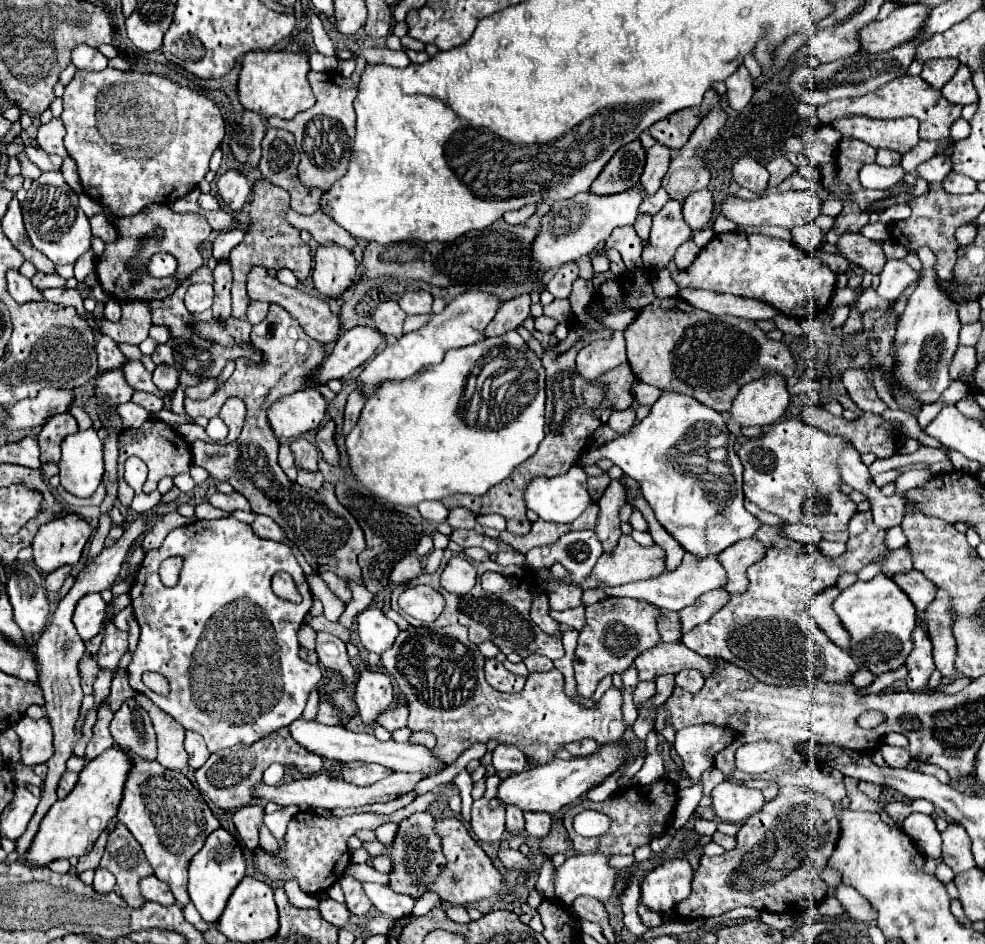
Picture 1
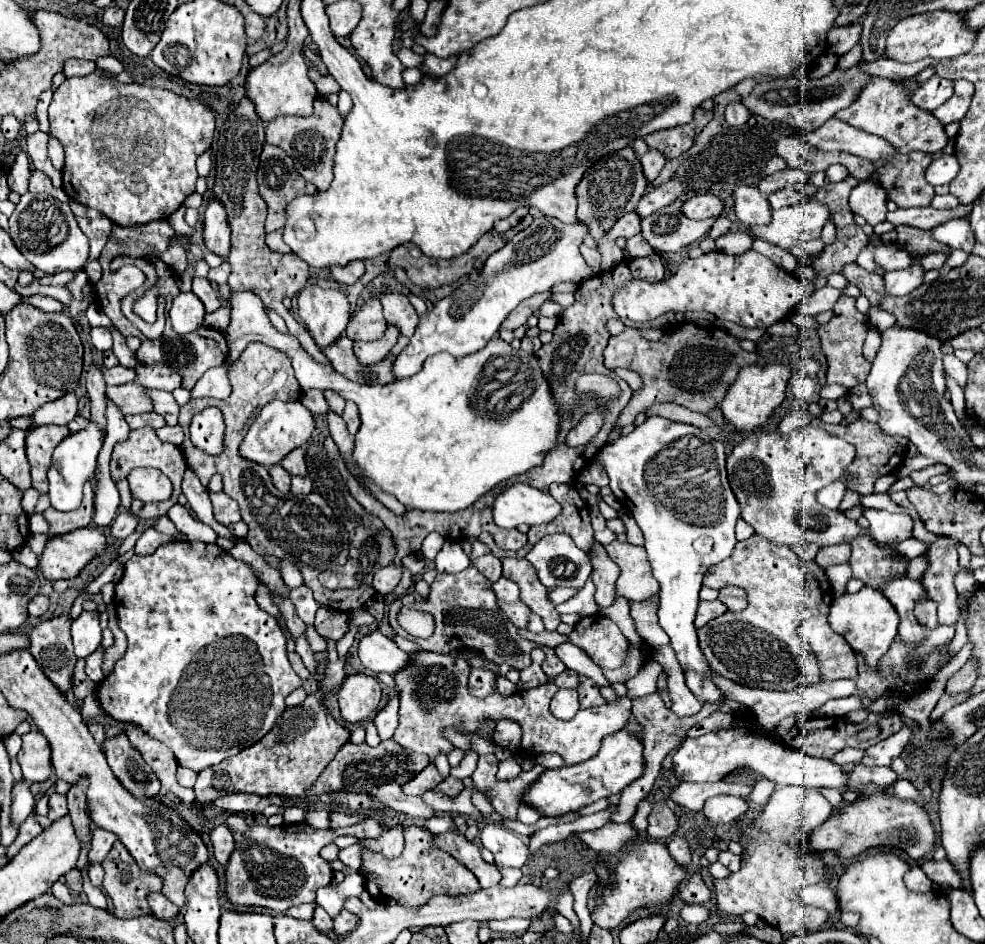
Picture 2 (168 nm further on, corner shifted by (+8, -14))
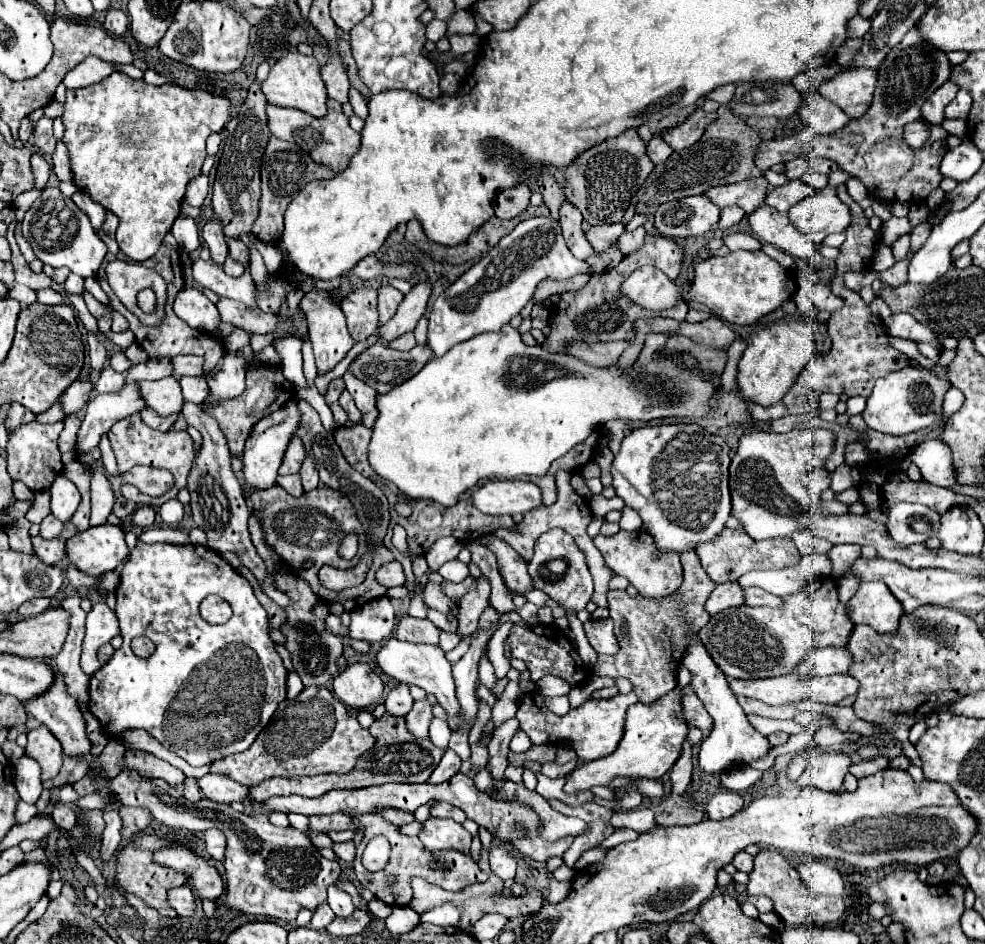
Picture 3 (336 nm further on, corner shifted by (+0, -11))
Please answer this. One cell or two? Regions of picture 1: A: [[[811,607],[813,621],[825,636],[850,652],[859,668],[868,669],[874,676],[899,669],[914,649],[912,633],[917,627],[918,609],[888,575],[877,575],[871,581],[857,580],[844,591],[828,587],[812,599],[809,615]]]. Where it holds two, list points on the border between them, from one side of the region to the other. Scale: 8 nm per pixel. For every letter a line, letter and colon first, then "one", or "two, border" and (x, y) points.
A: two, border (841, 591), (832, 601), (831, 608), (849, 635), (850, 651)

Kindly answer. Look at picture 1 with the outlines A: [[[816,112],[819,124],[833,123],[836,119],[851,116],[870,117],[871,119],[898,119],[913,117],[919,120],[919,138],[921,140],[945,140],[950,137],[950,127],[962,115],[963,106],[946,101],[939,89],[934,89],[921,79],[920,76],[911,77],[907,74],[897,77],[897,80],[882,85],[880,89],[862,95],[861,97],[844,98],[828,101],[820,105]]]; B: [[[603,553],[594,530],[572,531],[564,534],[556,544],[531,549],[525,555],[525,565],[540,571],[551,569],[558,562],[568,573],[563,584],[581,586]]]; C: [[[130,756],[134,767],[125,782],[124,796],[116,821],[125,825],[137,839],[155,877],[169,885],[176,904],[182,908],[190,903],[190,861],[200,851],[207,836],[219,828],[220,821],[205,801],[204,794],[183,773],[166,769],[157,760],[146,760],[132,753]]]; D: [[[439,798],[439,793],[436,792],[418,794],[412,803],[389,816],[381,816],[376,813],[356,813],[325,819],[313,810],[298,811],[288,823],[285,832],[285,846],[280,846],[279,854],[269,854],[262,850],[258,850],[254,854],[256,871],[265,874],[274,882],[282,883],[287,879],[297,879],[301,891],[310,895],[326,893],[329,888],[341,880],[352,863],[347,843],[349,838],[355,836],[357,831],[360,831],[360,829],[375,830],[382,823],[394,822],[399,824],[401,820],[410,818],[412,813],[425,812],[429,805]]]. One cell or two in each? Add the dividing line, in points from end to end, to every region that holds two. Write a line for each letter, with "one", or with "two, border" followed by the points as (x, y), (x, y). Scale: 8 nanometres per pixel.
A: one
B: one
C: one
D: one

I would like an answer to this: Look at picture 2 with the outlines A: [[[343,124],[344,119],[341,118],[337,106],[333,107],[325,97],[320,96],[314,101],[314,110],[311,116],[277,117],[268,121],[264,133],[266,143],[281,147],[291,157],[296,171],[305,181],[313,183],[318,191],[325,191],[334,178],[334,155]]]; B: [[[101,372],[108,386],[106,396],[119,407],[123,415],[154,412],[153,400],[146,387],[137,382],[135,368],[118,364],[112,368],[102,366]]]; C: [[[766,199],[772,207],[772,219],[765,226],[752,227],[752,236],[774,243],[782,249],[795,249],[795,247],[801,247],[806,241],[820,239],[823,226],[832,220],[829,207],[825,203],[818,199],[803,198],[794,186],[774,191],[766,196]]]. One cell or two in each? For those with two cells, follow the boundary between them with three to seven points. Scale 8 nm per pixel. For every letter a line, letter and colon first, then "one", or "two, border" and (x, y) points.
A: one
B: two, border (136, 380), (122, 384), (108, 386)
C: two, border (804, 198), (794, 204), (788, 204), (772, 210)

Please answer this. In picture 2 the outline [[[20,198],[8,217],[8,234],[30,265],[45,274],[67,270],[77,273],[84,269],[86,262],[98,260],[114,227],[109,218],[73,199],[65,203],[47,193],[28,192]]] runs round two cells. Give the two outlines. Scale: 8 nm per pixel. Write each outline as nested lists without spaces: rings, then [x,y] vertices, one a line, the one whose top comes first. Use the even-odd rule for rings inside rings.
[[[25,193],[9,218],[10,235],[15,247],[25,260],[45,274],[61,271],[77,273],[88,262],[90,243],[73,216],[68,203],[61,202],[47,193]]]
[[[70,199],[68,205],[73,212],[78,227],[89,239],[90,252],[88,262],[98,260],[103,247],[108,243],[114,223],[100,211],[81,205],[81,203],[77,203],[73,199]]]

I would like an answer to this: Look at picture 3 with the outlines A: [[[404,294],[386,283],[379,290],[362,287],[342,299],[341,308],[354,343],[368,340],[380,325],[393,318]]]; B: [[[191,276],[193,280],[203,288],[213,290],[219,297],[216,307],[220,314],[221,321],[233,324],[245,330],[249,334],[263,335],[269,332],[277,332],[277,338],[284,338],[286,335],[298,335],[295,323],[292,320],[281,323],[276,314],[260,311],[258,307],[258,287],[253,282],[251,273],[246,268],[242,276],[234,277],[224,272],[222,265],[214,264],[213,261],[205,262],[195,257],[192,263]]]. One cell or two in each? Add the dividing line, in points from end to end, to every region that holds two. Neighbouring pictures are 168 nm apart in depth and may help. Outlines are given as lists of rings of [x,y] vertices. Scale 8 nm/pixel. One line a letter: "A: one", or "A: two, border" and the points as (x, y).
A: two, border (378, 290), (377, 315), (380, 324)
B: two, border (220, 297), (222, 295), (231, 297), (249, 307), (258, 308)

